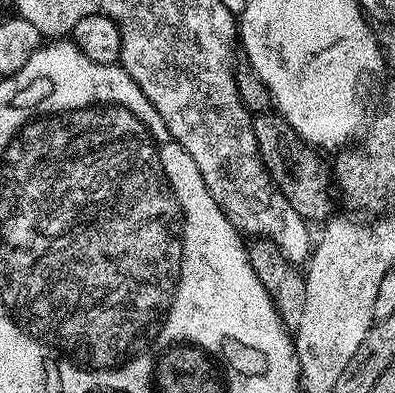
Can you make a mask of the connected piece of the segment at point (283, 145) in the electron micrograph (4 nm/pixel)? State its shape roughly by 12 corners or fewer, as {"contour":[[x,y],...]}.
{"contour":[[281,116],[254,117],[270,180],[307,223],[335,212],[332,177]]}

